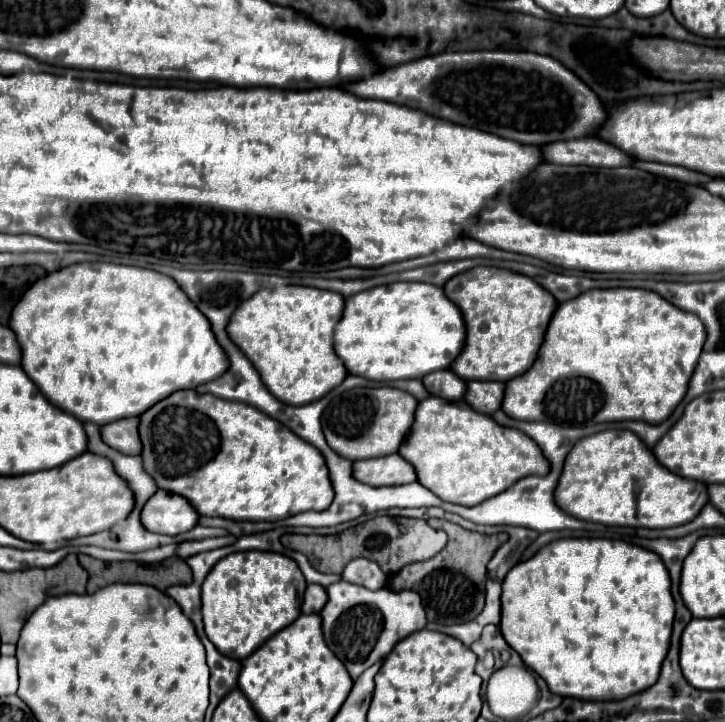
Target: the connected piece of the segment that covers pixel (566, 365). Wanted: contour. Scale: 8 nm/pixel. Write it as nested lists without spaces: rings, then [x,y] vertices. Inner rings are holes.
[[[591,289],[581,293],[579,297],[565,301],[557,307],[547,333],[545,333],[545,341],[541,345],[541,351],[533,363],[533,367],[529,371],[525,371],[523,375],[507,381],[505,387],[505,399],[503,399],[503,411],[507,415],[511,415],[513,419],[523,419],[523,421],[537,421],[537,419],[545,419],[547,423],[557,423],[563,427],[585,427],[585,425],[595,425],[595,423],[607,423],[607,421],[627,421],[627,419],[637,419],[637,421],[647,421],[647,423],[661,423],[665,421],[673,409],[681,403],[681,399],[687,393],[687,383],[693,375],[693,369],[699,361],[699,355],[703,351],[703,343],[707,339],[707,331],[705,325],[701,323],[701,319],[693,313],[681,311],[677,307],[673,307],[669,301],[661,299],[661,295],[657,295],[655,291],[645,291],[645,289]]]

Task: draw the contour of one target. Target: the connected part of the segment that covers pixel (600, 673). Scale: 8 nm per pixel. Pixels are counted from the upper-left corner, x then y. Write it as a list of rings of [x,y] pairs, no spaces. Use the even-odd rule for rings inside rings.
[[[563,538],[515,565],[501,593],[501,633],[521,659],[561,697],[587,701],[623,699],[653,685],[669,651],[675,617],[669,573],[661,557],[621,539]]]

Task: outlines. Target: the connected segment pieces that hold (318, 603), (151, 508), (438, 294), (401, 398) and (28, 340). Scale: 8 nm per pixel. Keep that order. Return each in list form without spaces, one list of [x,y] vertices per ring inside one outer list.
[[[307,585],[303,613],[319,613],[321,607],[325,607],[325,603],[327,603],[327,589],[321,585]]]
[[[157,491],[143,507],[141,511],[141,521],[145,525],[147,531],[151,533],[163,533],[163,535],[179,535],[185,533],[189,529],[193,529],[199,523],[199,515],[193,511],[193,505],[189,505],[189,501],[181,495],[173,495],[167,491]]]
[[[393,283],[389,285],[381,285],[381,287],[373,287],[367,291],[361,291],[353,297],[345,299],[345,311],[343,311],[343,319],[339,321],[337,329],[335,329],[335,351],[337,355],[343,359],[347,371],[351,375],[361,375],[365,379],[373,379],[373,381],[395,381],[395,379],[421,379],[433,371],[439,369],[449,369],[449,363],[453,363],[453,359],[457,359],[457,355],[461,353],[461,347],[465,345],[465,319],[461,319],[461,311],[457,311],[457,307],[453,307],[453,301],[445,299],[445,293],[441,291],[441,287],[431,285],[431,283]]]
[[[373,387],[373,389],[351,389],[341,397],[335,397],[323,411],[321,423],[329,447],[345,459],[373,459],[397,453],[409,427],[415,419],[417,399],[395,387]]]
[[[77,263],[77,265],[65,267],[61,271],[49,273],[47,277],[33,283],[25,291],[21,301],[13,307],[9,327],[15,331],[17,341],[21,345],[21,351],[23,351],[21,367],[29,375],[29,379],[33,379],[33,383],[37,383],[37,387],[41,387],[41,393],[55,407],[69,411],[73,417],[77,417],[83,423],[91,421],[97,425],[105,425],[105,423],[111,423],[113,419],[125,419],[129,415],[139,417],[149,407],[153,407],[153,403],[159,403],[173,391],[195,389],[203,383],[217,379],[221,373],[225,373],[229,369],[229,359],[225,359],[225,351],[221,351],[221,347],[209,327],[209,321],[205,319],[205,315],[201,315],[201,311],[197,311],[197,307],[193,307],[193,301],[185,295],[185,291],[181,291],[181,287],[169,275],[163,275],[163,273],[157,273],[151,269],[141,269],[141,267],[115,265],[115,263]]]

